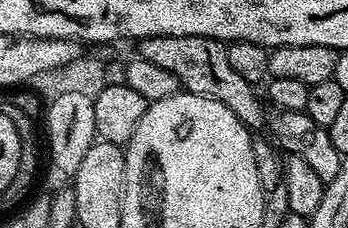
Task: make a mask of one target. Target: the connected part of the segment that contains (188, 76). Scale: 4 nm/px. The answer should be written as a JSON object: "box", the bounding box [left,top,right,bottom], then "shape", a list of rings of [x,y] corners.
{"box":[137,35,267,130],"shape":[[[200,35],[147,36],[137,43],[139,59],[155,62],[179,78],[181,87],[199,96],[212,96],[232,110],[250,130],[257,130],[267,123],[255,87],[230,66],[228,49],[223,41]]]}

